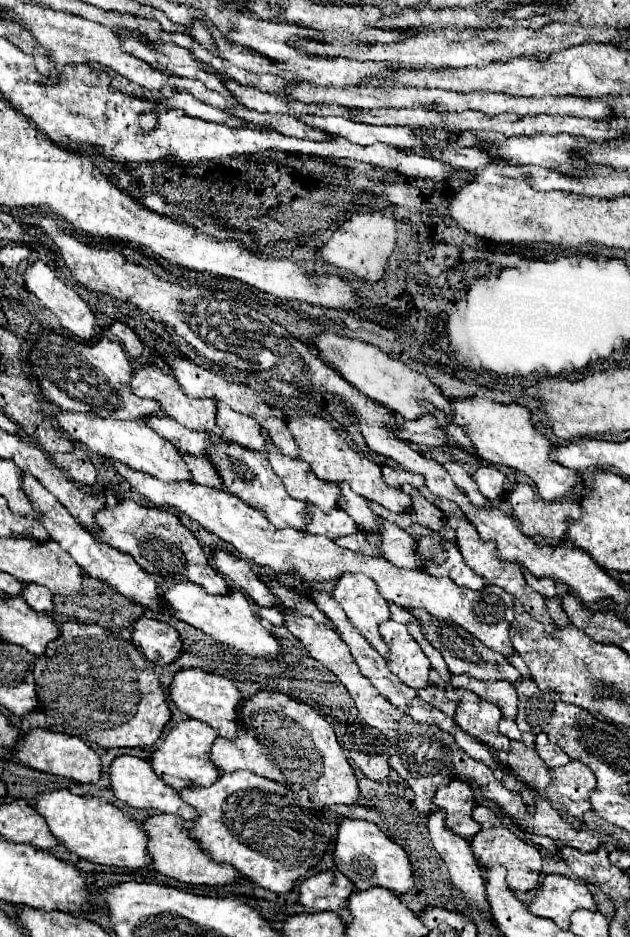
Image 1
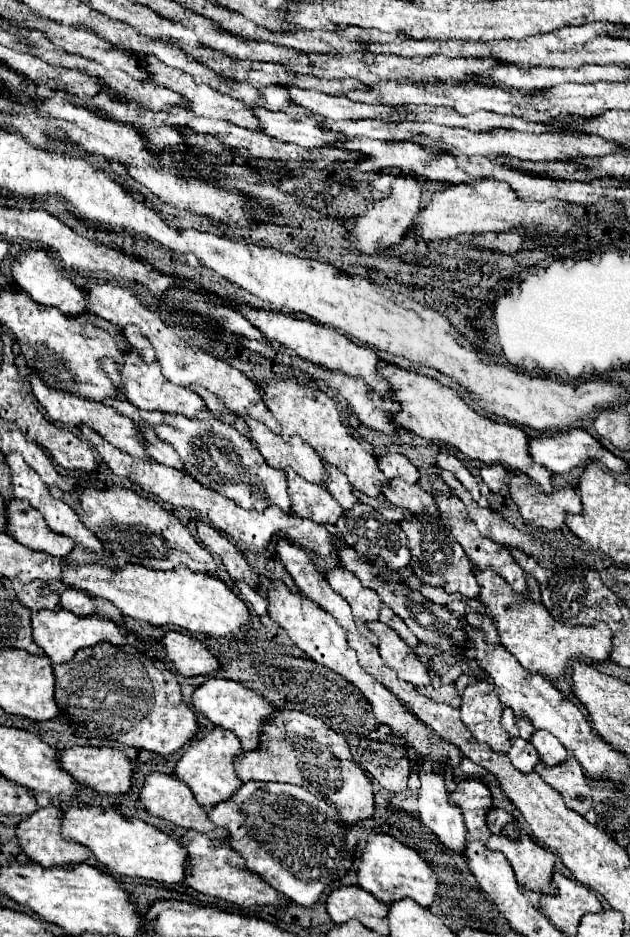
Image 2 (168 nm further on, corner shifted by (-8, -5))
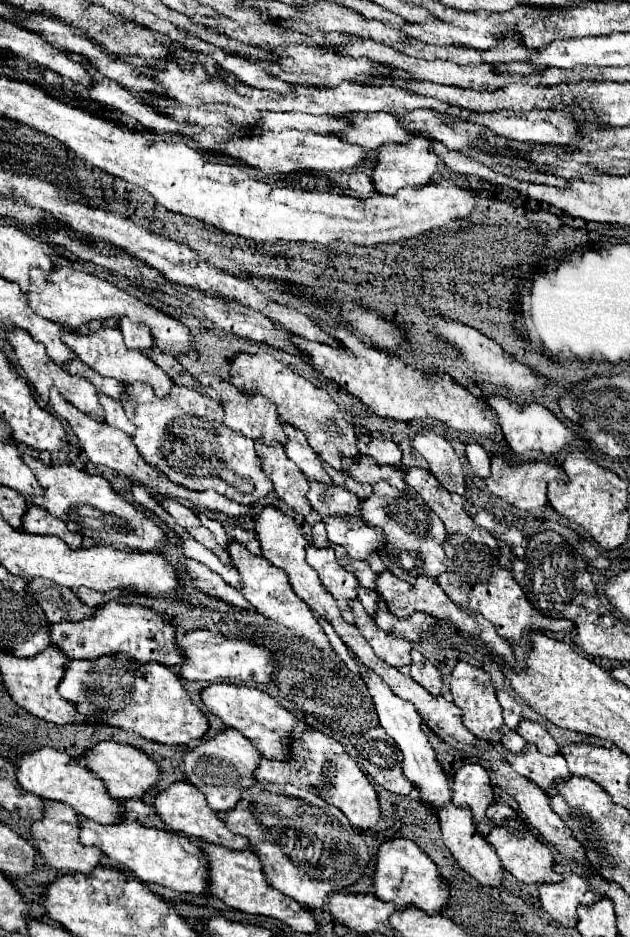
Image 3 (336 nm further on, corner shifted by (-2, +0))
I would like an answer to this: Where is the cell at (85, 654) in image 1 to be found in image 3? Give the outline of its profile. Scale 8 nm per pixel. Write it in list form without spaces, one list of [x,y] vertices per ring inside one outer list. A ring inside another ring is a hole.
[[[124,654],[100,656],[96,660],[70,660],[58,684],[58,692],[76,704],[78,712],[88,716],[88,724],[122,728],[158,744],[188,744],[190,740],[202,738],[208,730],[206,716],[190,700],[182,680],[168,666],[158,662],[140,664]]]

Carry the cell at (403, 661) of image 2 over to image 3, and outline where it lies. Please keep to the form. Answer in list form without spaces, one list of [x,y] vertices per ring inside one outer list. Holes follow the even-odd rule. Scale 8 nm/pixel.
[[[360,600],[350,602],[350,606],[352,606],[354,618],[356,618],[356,628],[368,640],[368,644],[372,646],[372,650],[376,652],[378,658],[382,658],[388,666],[394,666],[394,668],[402,668],[402,666],[412,664],[412,660],[410,660],[412,644],[410,642],[404,642],[402,638],[392,638],[382,628],[378,628],[374,618],[368,616],[366,610],[362,608]]]

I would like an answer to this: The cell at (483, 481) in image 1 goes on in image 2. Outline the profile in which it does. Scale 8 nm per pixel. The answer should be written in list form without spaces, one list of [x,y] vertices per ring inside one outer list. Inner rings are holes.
[[[488,465],[488,467],[482,467],[482,469],[480,469],[480,477],[482,477],[482,481],[490,487],[490,491],[496,493],[496,491],[504,489],[508,471],[506,471],[502,465]]]

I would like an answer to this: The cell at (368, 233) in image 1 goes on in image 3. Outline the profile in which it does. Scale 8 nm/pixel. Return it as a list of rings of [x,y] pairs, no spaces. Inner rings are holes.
[[[416,136],[406,144],[384,144],[378,152],[378,164],[372,174],[374,188],[384,196],[396,194],[400,188],[406,188],[406,186],[420,188],[430,182],[432,174],[436,172],[436,166],[438,166],[438,158],[436,154],[430,154],[430,144],[426,136]]]

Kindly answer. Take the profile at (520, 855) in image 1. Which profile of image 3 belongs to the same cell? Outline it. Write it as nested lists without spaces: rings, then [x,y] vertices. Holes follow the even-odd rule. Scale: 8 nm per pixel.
[[[494,802],[488,810],[486,816],[494,822],[494,828],[488,834],[488,842],[496,848],[498,858],[502,860],[502,866],[520,882],[526,884],[536,883],[558,883],[563,880],[561,874],[555,873],[552,870],[554,866],[554,858],[552,858],[552,850],[542,844],[532,830],[526,826],[526,822],[508,806],[502,802]]]

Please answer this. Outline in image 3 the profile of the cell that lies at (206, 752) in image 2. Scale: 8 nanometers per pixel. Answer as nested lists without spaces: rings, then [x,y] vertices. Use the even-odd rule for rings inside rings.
[[[234,728],[218,732],[214,738],[204,740],[196,748],[188,750],[184,756],[188,782],[194,784],[206,796],[208,806],[214,812],[226,812],[230,810],[230,806],[236,806],[236,802],[242,798],[242,790],[254,784],[252,770],[258,766],[258,762],[260,762],[258,750],[250,746],[248,738],[244,738]]]

